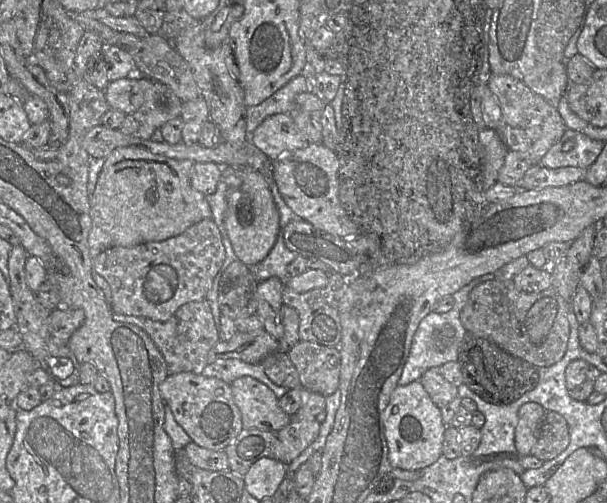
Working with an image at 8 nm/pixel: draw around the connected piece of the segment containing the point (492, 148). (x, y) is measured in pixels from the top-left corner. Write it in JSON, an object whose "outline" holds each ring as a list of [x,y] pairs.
{"outline":[[[484,128],[479,132],[481,144],[485,149],[485,177],[483,190],[486,192],[498,182],[498,174],[508,152],[496,129]]]}

